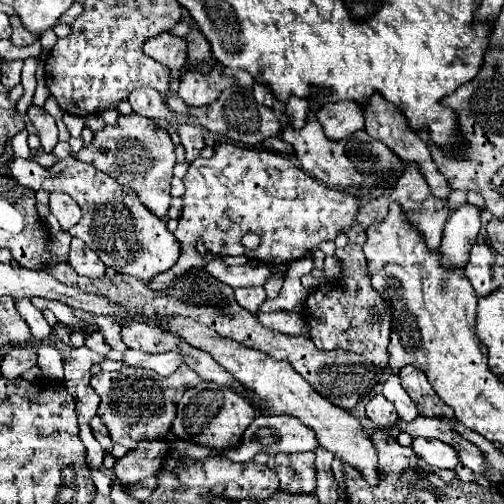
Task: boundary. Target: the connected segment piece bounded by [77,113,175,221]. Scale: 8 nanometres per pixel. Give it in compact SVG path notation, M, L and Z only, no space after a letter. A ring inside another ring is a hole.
M137 113L119 117L117 125L105 125L105 129L95 133L89 147L77 153L77 159L95 165L99 171L117 179L133 193L139 195L141 203L153 211L159 219L167 221L167 211L171 203L171 179L175 167L175 145L167 131L163 131L153 119L141 117Z

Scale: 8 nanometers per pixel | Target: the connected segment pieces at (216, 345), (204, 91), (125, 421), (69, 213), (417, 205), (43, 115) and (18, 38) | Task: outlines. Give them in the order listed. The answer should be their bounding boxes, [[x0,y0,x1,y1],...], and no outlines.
[[159,317,377,485],[179,63,253,107],[91,363,201,449],[49,192,81,231],[397,163,449,249],[27,105,57,151],[9,15,37,47]]

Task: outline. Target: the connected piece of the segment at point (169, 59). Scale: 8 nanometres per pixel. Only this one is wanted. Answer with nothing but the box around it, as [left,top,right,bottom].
[145,33,187,71]

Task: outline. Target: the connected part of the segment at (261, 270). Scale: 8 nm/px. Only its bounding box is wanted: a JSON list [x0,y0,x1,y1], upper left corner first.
[205,261,271,287]

